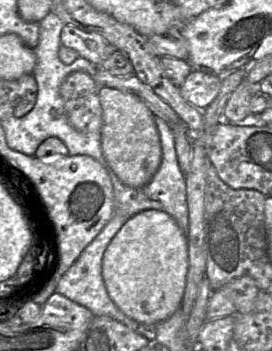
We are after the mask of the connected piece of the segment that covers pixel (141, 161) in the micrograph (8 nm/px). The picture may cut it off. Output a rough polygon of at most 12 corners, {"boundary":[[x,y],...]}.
{"boundary":[[99,87],[101,147],[124,185],[143,187],[162,160],[154,114]]}

